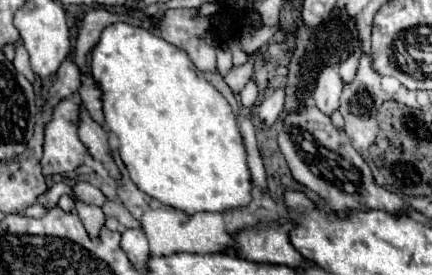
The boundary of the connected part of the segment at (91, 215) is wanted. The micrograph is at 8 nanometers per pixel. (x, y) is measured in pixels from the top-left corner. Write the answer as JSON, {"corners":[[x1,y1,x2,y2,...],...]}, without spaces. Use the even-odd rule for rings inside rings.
{"corners":[[77,202,77,210,79,210,81,222,87,226,89,236,97,238,97,234,105,226,105,214,103,214,103,210,99,206,87,206,83,202]]}

